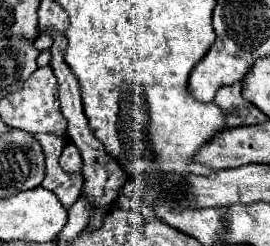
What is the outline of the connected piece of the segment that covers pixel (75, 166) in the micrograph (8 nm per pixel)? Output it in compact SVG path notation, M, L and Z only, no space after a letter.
M70 142L68 146L66 146L66 150L62 152L62 156L60 156L60 166L62 166L62 170L66 170L68 174L80 174L80 170L82 170L82 158L80 158L80 152L78 152L78 148Z

